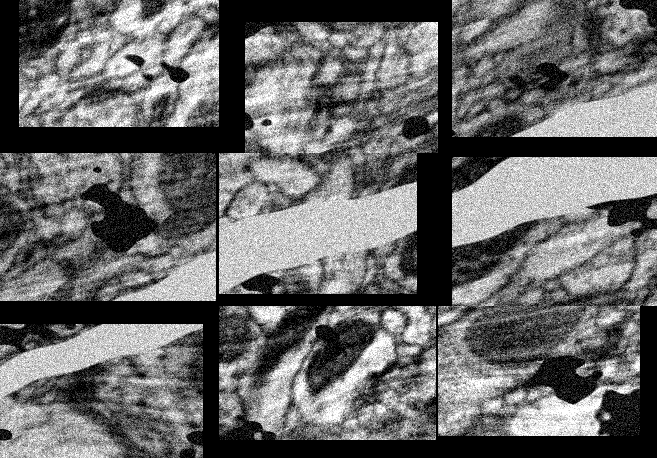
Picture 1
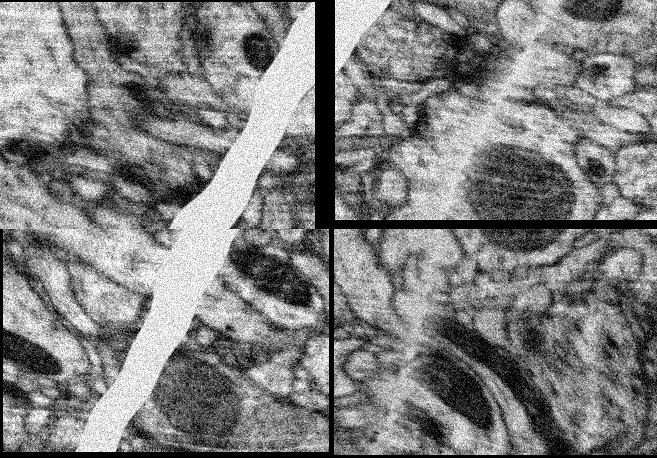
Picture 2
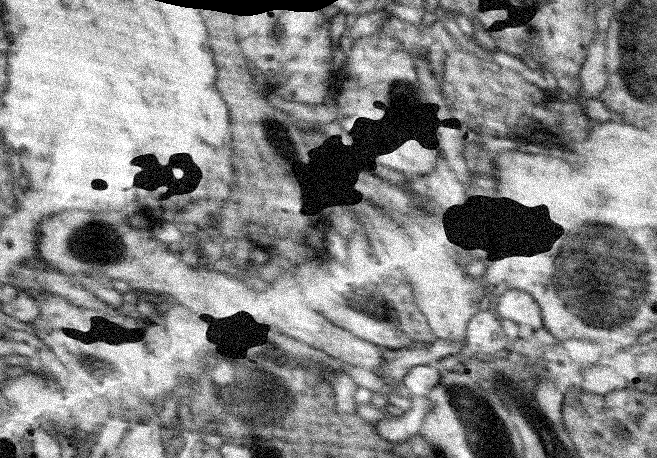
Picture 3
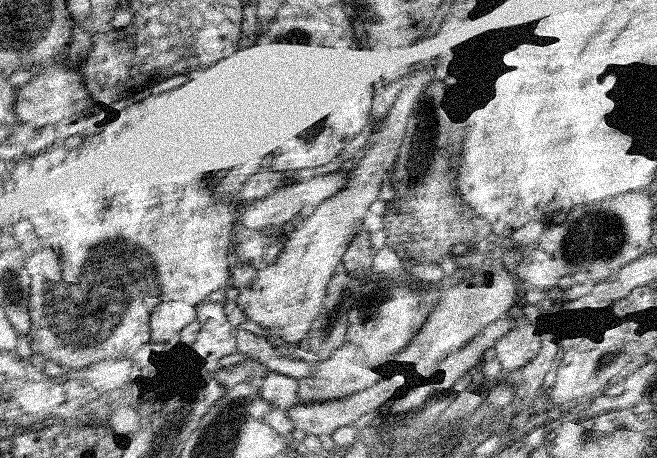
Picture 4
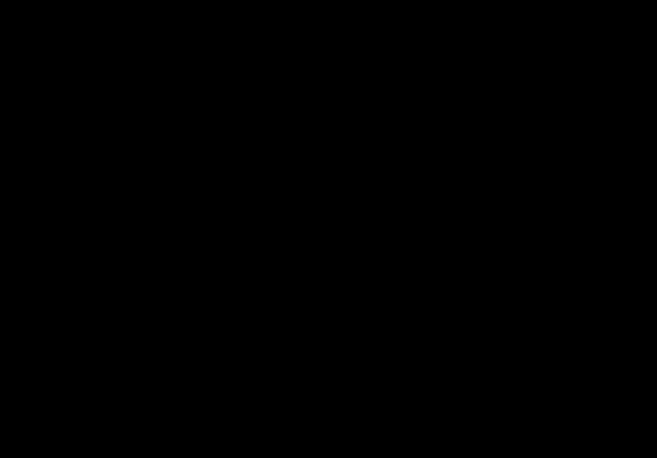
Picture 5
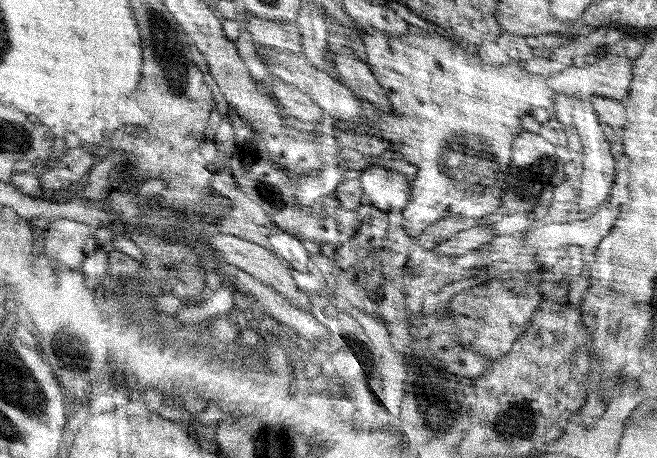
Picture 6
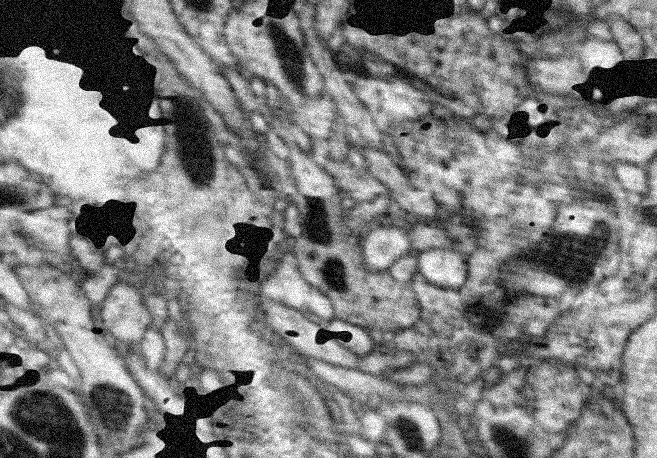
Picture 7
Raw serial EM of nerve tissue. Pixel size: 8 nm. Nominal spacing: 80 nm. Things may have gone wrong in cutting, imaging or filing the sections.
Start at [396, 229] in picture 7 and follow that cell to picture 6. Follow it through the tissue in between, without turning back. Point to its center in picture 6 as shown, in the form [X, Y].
[321, 183]

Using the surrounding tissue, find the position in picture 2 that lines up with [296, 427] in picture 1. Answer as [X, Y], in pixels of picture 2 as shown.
[502, 449]

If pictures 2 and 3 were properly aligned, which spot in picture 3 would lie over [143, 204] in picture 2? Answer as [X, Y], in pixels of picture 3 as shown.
[263, 252]

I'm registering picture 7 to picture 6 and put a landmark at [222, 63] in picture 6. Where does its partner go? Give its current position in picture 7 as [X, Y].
[248, 145]

